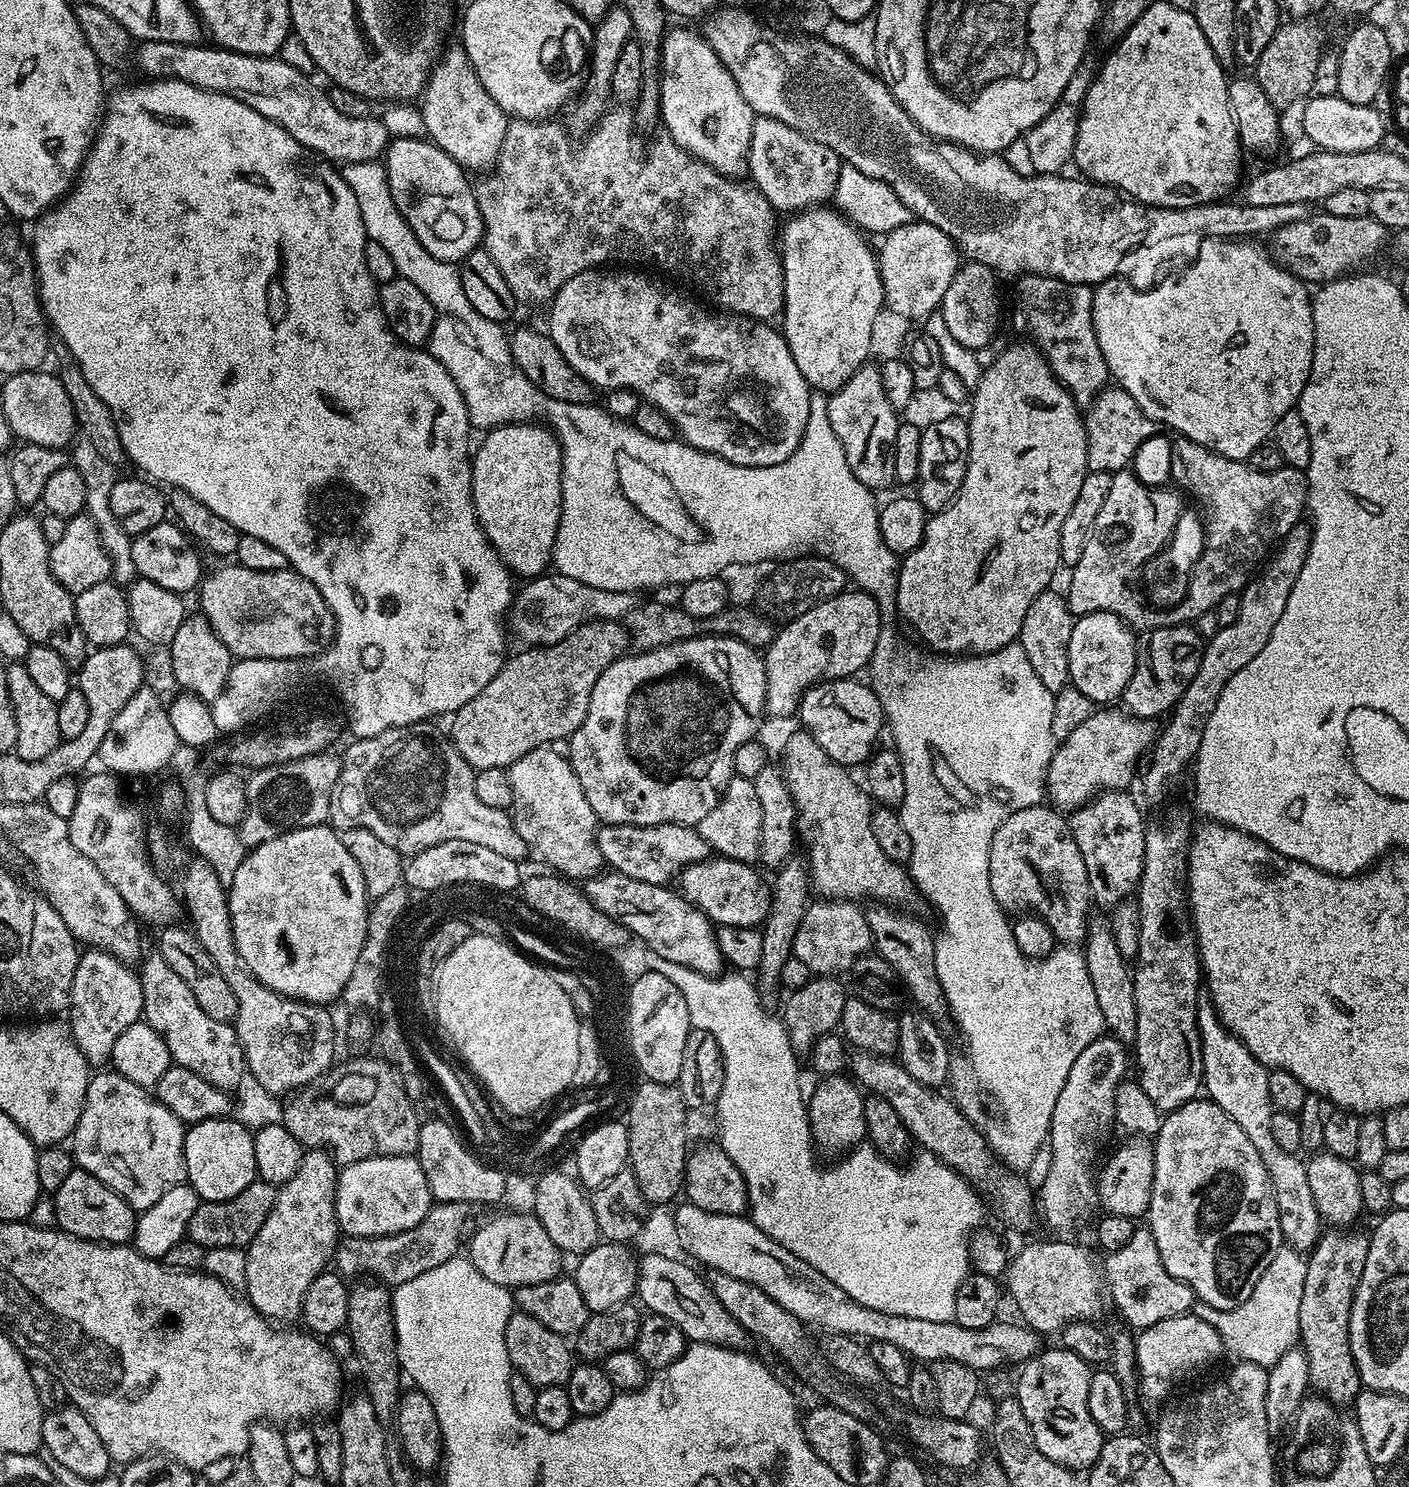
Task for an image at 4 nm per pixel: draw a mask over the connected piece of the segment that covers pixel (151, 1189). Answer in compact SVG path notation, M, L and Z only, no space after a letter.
M100 1070L91 1077L86 1090L86 1098L82 1106L82 1114L76 1123L76 1129L70 1137L70 1151L74 1164L81 1172L94 1174L98 1182L110 1186L139 1214L154 1206L166 1190L185 1183L184 1174L184 1133L186 1125L179 1120L162 1102L157 1100L149 1089L130 1082L115 1070Z

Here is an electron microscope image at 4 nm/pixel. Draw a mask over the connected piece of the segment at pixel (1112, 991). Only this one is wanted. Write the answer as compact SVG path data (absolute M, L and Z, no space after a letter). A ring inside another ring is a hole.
M1093 915L1088 921L1088 932L1082 941L1082 951L1090 982L1094 985L1094 994L1098 998L1098 1010L1104 1015L1105 1029L1124 1045L1128 1046L1136 1039L1136 1003L1134 1002L1133 969L1129 961L1118 950L1109 921Z

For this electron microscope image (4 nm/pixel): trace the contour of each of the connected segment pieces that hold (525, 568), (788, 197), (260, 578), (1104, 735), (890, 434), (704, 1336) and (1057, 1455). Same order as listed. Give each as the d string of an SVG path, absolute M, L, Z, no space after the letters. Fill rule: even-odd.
M540 422L493 428L472 456L474 510L509 572L535 578L549 571L562 506L562 454L556 433Z
M756 117L754 130L750 134L747 175L752 176L751 183L770 201L777 213L795 214L805 208L827 205L838 186L841 165L840 156L834 154L830 146L822 146L822 142L814 142L798 130L790 130L790 126L786 126L786 122L778 122L778 118Z
M224 562L221 568L205 575L198 585L199 615L218 634L218 638L232 651L233 657L249 660L298 660L315 657L328 647L336 635L336 619L326 606L322 594L306 578L293 572L291 567L282 570L250 570L235 562Z
M1108 706L1103 710L1094 710L1074 734L1061 741L1053 751L1052 760L1048 764L1047 778L1045 780L1046 792L1049 803L1057 811L1071 813L1082 805L1088 803L1096 795L1103 791L1125 791L1130 788L1134 774L1138 772L1140 761L1138 760L1147 753L1158 734L1157 725L1153 721L1142 720L1138 716L1129 714L1127 711L1115 712L1115 707Z
M869 362L859 368L855 374L828 396L830 426L846 450L846 462L854 470L854 478L873 490L893 487L896 484L894 474L894 434L898 423L898 412L890 406L882 390L882 374L875 363Z
M645 1252L639 1257L636 1270L635 1295L639 1303L653 1316L670 1318L678 1330L693 1344L719 1344L733 1350L747 1349L750 1344L748 1332L730 1318L726 1306L714 1298L707 1279L695 1272L693 1265L682 1265L659 1254Z
M1055 1346L1056 1348L1045 1347L1037 1351L1030 1360L1023 1361L1019 1369L1020 1381L1016 1384L1014 1395L1016 1401L1022 1406L1022 1414L1026 1414L1026 1422L1030 1422L1030 1430L1034 1434L1034 1442L1050 1462L1058 1462L1062 1466L1073 1470L1087 1470L1102 1454L1106 1434L1101 1430L1094 1418L1090 1418L1090 1406L1086 1406L1086 1394L1090 1394L1090 1378L1093 1369L1078 1354L1074 1354L1069 1348Z

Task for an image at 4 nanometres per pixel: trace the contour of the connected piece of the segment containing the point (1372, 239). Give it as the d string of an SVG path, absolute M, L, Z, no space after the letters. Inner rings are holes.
M1329 212L1319 215L1310 214L1304 220L1290 222L1290 226L1282 226L1270 236L1272 259L1312 286L1359 273L1363 264L1370 263L1383 250L1384 239L1390 236L1389 229L1384 228L1372 215L1354 218L1335 216Z

